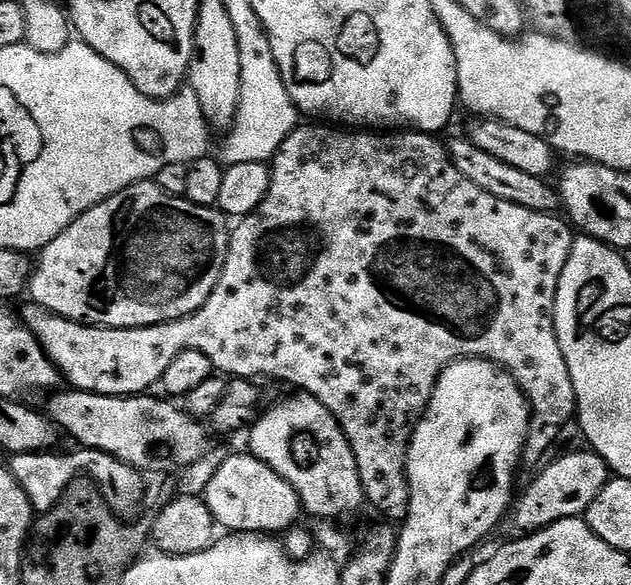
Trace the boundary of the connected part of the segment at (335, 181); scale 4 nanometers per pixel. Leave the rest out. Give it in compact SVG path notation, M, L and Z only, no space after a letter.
M302 124L302 125L299 125L299 126L298 126L298 127L297 127L297 128L295 128L295 129L294 129L294 131L293 131L293 132L292 132L292 133L291 133L291 134L290 134L290 135L289 135L289 136L287 136L287 137L286 137L286 139L285 139L285 140L284 140L284 144L280 144L280 148L279 148L279 149L278 149L278 152L277 152L277 154L275 154L275 155L274 155L274 157L273 157L273 159L272 159L272 165L271 165L271 166L270 166L270 187L269 187L269 188L268 188L268 194L267 194L267 195L266 195L266 196L264 196L264 200L263 200L263 201L262 201L262 203L261 203L261 204L260 204L260 208L256 208L256 212L252 212L252 213L251 213L251 214L250 214L250 215L249 215L249 216L248 216L248 217L246 217L246 218L243 218L243 219L241 219L241 221L239 221L239 222L238 222L238 223L237 223L237 225L235 225L235 226L238 226L238 227L236 227L236 228L235 228L235 230L234 230L234 227L233 227L233 229L231 229L231 230L230 230L230 231L229 231L229 236L230 236L230 245L229 245L229 246L227 246L227 248L226 248L226 259L225 259L225 260L224 260L224 264L223 264L223 265L222 265L222 271L221 271L221 272L220 272L220 276L219 276L219 277L218 277L218 283L217 283L217 284L216 284L216 288L215 288L215 289L214 289L214 291L213 291L213 292L212 292L212 296L208 296L208 300L207 300L207 301L206 301L206 302L205 302L205 303L204 303L204 305L203 305L203 306L201 306L201 307L200 307L200 309L198 309L198 310L197 310L197 311L196 311L196 312L192 312L192 313L191 313L191 314L189 314L189 315L188 315L188 317L186 317L186 318L177 318L177 319L176 319L176 320L172 320L172 321L171 321L171 322L161 322L161 323L160 323L160 324L156 324L156 325L155 325L155 326L141 326L141 327L140 327L140 328L124 328L124 329L123 329L123 330L121 330L121 329L120 329L120 328L112 328L112 327L111 327L111 326L91 326L91 325L89 325L89 324L87 324L87 323L85 323L85 322L74 322L74 321L72 321L72 320L71 320L71 318L61 318L61 317L60 317L60 315L58 315L58 314L54 314L54 313L52 313L52 311L51 311L51 310L46 310L46 309L44 309L44 307L43 307L43 306L35 306L35 305L33 305L33 304L27 304L27 306L26 306L26 307L24 307L24 308L23 308L23 310L20 310L20 317L21 317L21 320L22 320L22 322L23 322L23 323L24 323L24 325L25 325L25 326L26 326L26 327L28 327L28 329L30 329L30 330L31 330L31 332L32 332L32 333L33 333L33 334L34 334L34 335L35 335L35 336L36 336L36 340L37 340L37 341L38 341L38 342L39 342L39 343L40 343L40 344L41 344L41 345L42 345L42 347L43 347L43 348L44 348L44 352L45 352L45 353L46 353L46 355L47 355L47 356L49 356L49 357L50 357L50 359L51 359L51 360L52 360L52 364L53 364L53 365L54 365L54 366L55 366L55 368L56 368L56 369L57 369L57 370L58 370L58 373L59 373L59 375L61 375L61 377L62 377L62 378L63 378L63 379L65 379L65 381L66 381L66 378L67 378L67 380L68 380L68 381L70 381L70 382L67 382L67 383L69 383L69 385L70 385L70 386L71 386L71 387L73 387L73 389L75 389L75 390L87 390L87 391L88 391L88 392L92 392L92 393L93 393L93 394L107 394L107 395L108 395L108 396L116 396L116 397L117 397L117 398L121 398L121 397L123 397L123 396L137 396L137 395L140 395L140 394L145 394L145 393L147 393L147 391L149 391L149 390L150 390L150 389L151 389L151 388L150 388L150 387L149 387L149 386L154 386L154 387L157 387L157 386L158 386L158 385L159 385L159 383L161 383L161 380L162 380L162 377L163 377L163 376L164 376L164 371L166 371L166 370L167 370L167 368L168 368L168 364L172 364L172 360L174 360L174 359L175 359L175 358L176 358L176 356L177 356L177 355L178 355L178 354L179 354L179 353L180 353L180 352L182 352L182 351L184 351L184 350L199 350L199 351L200 351L200 352L204 352L204 356L208 356L208 360L209 360L209 361L210 361L210 362L211 362L211 364L213 364L213 366L214 366L214 369L215 369L215 371L218 371L218 372L221 372L221 373L222 373L222 374L223 374L223 375L226 375L226 376L233 376L233 377L234 377L234 378L245 378L245 379L247 379L247 380L258 380L258 377L260 377L260 376L261 376L261 374L267 374L267 376L268 376L268 377L270 377L270 378L279 378L279 380L280 380L280 381L282 381L282 382L287 382L287 384L288 384L288 385L290 385L290 386L299 386L299 387L298 387L298 388L297 388L297 389L298 389L298 390L299 390L299 391L301 391L301 393L303 393L303 394L310 394L310 395L311 395L311 396L313 396L313 397L314 397L314 398L315 398L315 399L316 399L316 400L320 400L320 404L324 404L324 408L328 408L328 412L332 412L332 416L336 416L336 420L337 420L337 421L338 421L338 423L339 423L339 424L340 424L340 428L341 428L341 429L342 429L342 431L343 431L343 432L344 432L344 436L345 436L345 437L346 437L346 439L347 439L347 440L348 440L348 444L349 444L349 445L350 445L350 447L351 447L351 448L352 448L352 456L354 456L354 457L355 457L355 458L356 458L356 468L357 468L357 469L358 469L358 471L359 471L359 472L360 472L360 480L361 480L361 481L362 481L362 487L363 487L363 488L364 488L364 492L365 492L365 493L366 493L366 502L367 502L367 503L369 503L369 505L371 505L371 504L372 504L372 505L374 505L374 506L375 506L375 508L376 508L376 509L378 509L378 510L379 510L379 512L380 512L380 513L382 513L382 514L383 514L383 516L384 516L384 517L386 517L386 518L383 518L383 519L386 519L386 520L389 520L389 521L390 521L390 522L391 522L391 523L394 523L394 524L398 524L398 523L401 523L401 522L402 522L402 521L403 521L403 519L405 519L405 516L406 516L406 509L407 509L407 508L408 508L408 504L409 504L409 503L410 503L410 489L409 489L409 488L408 488L408 480L407 480L407 479L406 479L406 453L407 453L407 452L408 452L408 448L409 448L409 447L410 447L410 435L411 435L411 433L412 433L412 427L413 427L413 426L414 426L414 425L415 425L415 422L416 422L416 420L417 420L417 419L419 419L419 418L421 418L421 417L422 417L422 413L424 413L424 412L425 412L425 411L426 411L426 405L428 405L428 404L429 404L429 403L430 403L430 397L431 397L431 396L432 396L432 392L433 392L433 391L434 391L434 386L435 386L435 384L436 384L436 383L437 383L437 382L438 382L438 376L439 376L439 374L441 374L441 372L442 372L442 370L443 370L443 368L444 368L444 367L446 367L446 366L447 366L447 365L448 365L448 364L449 364L449 362L457 362L457 361L458 361L458 359L460 359L460 358L486 358L486 359L487 359L487 360L488 360L488 361L490 361L490 362L495 362L495 363L496 363L496 364L497 364L497 365L498 365L498 366L500 366L500 367L502 367L502 369L504 369L504 370L508 370L508 371L510 371L510 373L511 373L511 374L513 374L513 375L514 375L514 379L515 379L515 380L516 380L516 384L517 384L517 385L518 385L518 387L519 387L519 388L520 388L520 389L521 389L521 390L522 390L522 395L524 395L524 396L525 396L525 398L526 398L526 402L527 402L527 403L528 403L528 405L530 405L530 427L529 427L529 428L528 428L528 434L527 434L527 436L526 436L526 449L525 449L525 450L523 450L523 451L522 451L522 462L523 462L523 463L525 463L525 465L527 465L527 464L528 464L528 465L530 465L530 466L534 466L534 465L535 465L535 466L534 466L534 467L537 467L537 466L538 466L538 465L539 465L539 462L538 462L538 460L539 460L539 459L540 459L540 458L541 458L541 457L542 457L542 456L543 456L543 455L544 455L544 454L545 454L545 453L546 453L546 452L547 452L547 451L548 451L548 450L549 450L549 448L550 448L550 444L551 444L551 443L552 443L552 442L553 442L553 441L554 441L554 440L555 440L555 439L556 439L556 438L557 438L557 436L558 436L558 433L560 433L560 432L561 432L561 430L562 430L562 425L564 425L564 424L565 424L565 422L566 422L566 421L568 421L568 420L569 420L569 418L570 418L570 421L571 421L571 419L573 419L573 418L574 418L574 417L575 417L575 414L576 414L576 392L575 392L575 391L574 391L574 389L573 389L573 388L572 388L572 376L571 376L571 375L570 375L570 373L569 373L569 372L568 372L568 364L567 364L567 363L566 363L566 361L565 361L565 360L564 360L564 352L560 352L560 340L559 340L559 339L558 339L558 337L557 337L557 336L556 336L556 328L555 328L555 327L554 327L554 301L555 301L555 300L556 300L556 288L557 288L557 287L558 287L558 284L559 284L559 282L560 282L560 272L562 272L562 271L563 271L563 270L564 270L564 264L565 264L565 263L566 263L566 260L567 260L567 258L568 258L568 256L569 256L569 255L570 255L570 248L571 248L571 246L572 246L572 244L573 244L573 243L574 243L574 239L575 239L575 237L576 237L576 234L575 234L575 231L574 231L574 230L573 230L573 229L571 229L571 227L570 227L570 226L569 226L569 225L567 225L567 223L566 223L566 222L565 222L565 221L563 221L563 219L562 219L562 218L561 218L561 217L559 217L559 215L558 215L558 214L557 214L557 213L552 213L552 214L545 214L545 213L544 213L544 212L532 212L532 211L531 211L531 210L529 210L529 209L528 209L528 208L520 208L520 204L512 204L512 203L511 203L511 202L509 202L509 201L508 201L508 200L500 200L500 196L492 196L492 192L484 192L484 188L480 188L480 184L472 184L472 180L468 180L468 176L464 176L464 172L460 172L460 168L456 168L456 164L455 164L455 163L454 163L454 161L453 161L453 160L451 160L451 159L450 159L450 153L449 153L449 151L448 151L448 150L447 150L447 147L446 147L446 146L445 146L445 145L443 145L443 146L441 146L441 144L440 144L440 143L438 143L438 142L437 142L437 141L438 141L438 140L439 140L439 139L438 139L438 138L437 138L437 137L434 137L434 136L431 136L431 135L428 135L428 134L423 134L423 133L421 133L421 132L394 132L394 133L390 133L390 132L362 132L362 133L366 133L366 134L353 134L353 132L352 132L352 131L350 131L350 130L353 130L353 129L350 129L350 128L331 128L331 127L330 127L330 126L329 126L329 125L326 125L326 124L310 124L310 125L314 125L314 126L305 126L305 124Z

